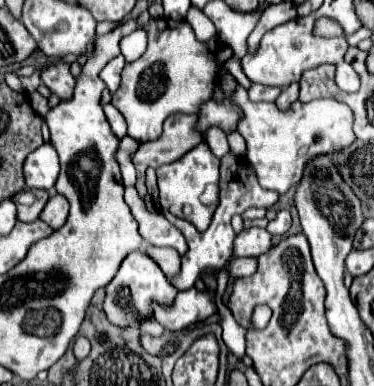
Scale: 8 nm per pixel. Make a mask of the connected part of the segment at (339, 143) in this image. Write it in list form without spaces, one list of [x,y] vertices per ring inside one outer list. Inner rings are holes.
[[[238,86],[234,102],[242,108],[244,120],[238,124],[238,132],[244,136],[248,154],[246,160],[254,166],[258,182],[264,190],[274,190],[280,196],[286,194],[292,186],[300,184],[300,176],[308,162],[316,156],[332,156],[354,144],[356,136],[352,132],[352,110],[338,100],[296,100],[288,112],[276,108],[270,102],[254,104],[248,98],[248,92]]]

